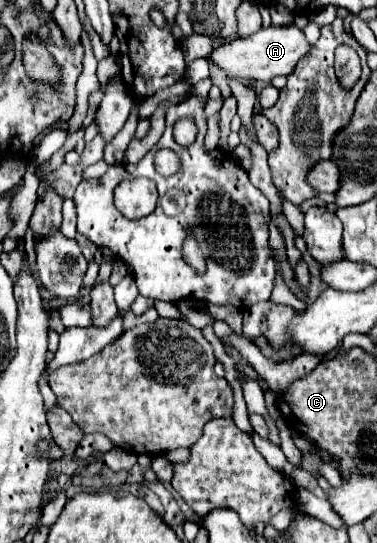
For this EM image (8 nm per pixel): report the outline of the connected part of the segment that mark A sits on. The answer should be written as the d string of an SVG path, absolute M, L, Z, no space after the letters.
M291 24L283 28L261 28L249 38L235 38L229 40L227 44L221 44L213 50L209 60L225 72L225 76L235 78L235 80L255 80L255 82L265 82L269 84L275 76L287 76L295 64L311 50L311 44L305 40L303 32Z

